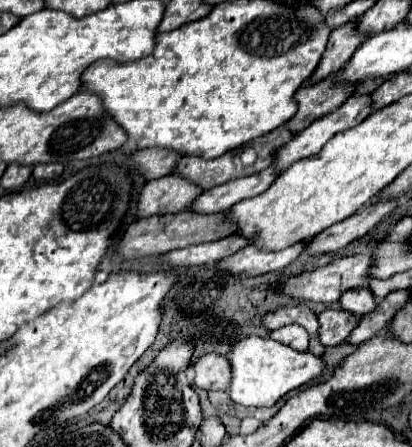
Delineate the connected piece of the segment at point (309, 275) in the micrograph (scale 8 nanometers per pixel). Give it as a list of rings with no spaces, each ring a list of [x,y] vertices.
[[[356,254],[356,256],[346,256],[346,258],[336,258],[334,262],[320,266],[316,270],[306,270],[298,276],[288,278],[284,284],[276,286],[276,290],[280,290],[286,296],[294,296],[300,300],[312,300],[312,302],[322,302],[322,304],[332,304],[336,302],[344,290],[350,288],[362,288],[368,284],[368,276],[366,270],[370,266],[372,258],[370,254]]]

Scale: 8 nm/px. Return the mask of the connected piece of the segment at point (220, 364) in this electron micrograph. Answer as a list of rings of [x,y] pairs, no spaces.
[[[206,354],[194,364],[194,386],[202,390],[226,390],[230,384],[230,364],[220,354]]]

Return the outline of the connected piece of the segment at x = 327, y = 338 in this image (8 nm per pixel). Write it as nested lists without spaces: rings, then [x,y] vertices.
[[[324,310],[318,314],[318,340],[324,346],[338,346],[342,344],[352,328],[358,324],[358,318],[344,310]]]

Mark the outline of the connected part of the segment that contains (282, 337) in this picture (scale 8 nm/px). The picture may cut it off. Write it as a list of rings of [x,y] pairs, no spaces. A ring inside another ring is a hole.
[[[290,324],[290,326],[284,326],[284,328],[278,328],[274,332],[270,332],[270,338],[298,350],[298,352],[306,352],[308,350],[308,332],[298,326],[298,324]]]

